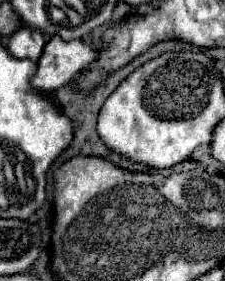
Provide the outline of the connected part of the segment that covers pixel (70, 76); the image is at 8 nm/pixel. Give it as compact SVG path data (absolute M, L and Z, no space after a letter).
M53 35L37 63L33 87L51 93L59 87L75 81L83 69L97 59L97 51L85 41L65 43L59 35Z

